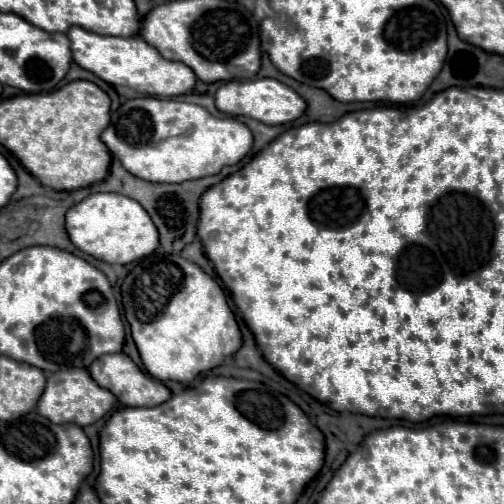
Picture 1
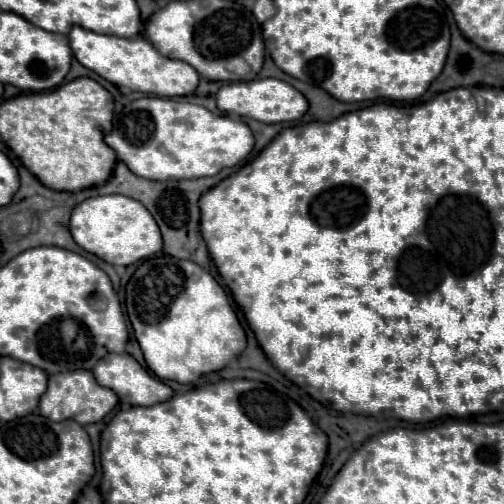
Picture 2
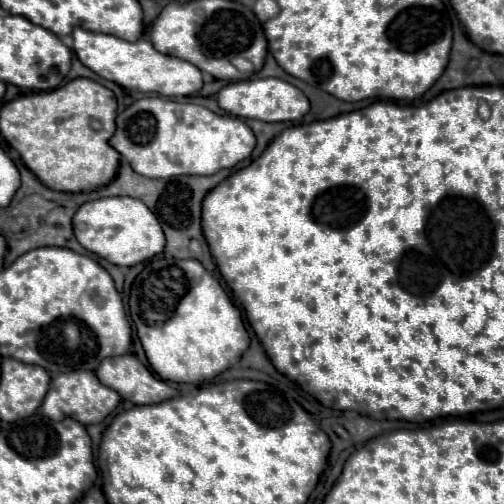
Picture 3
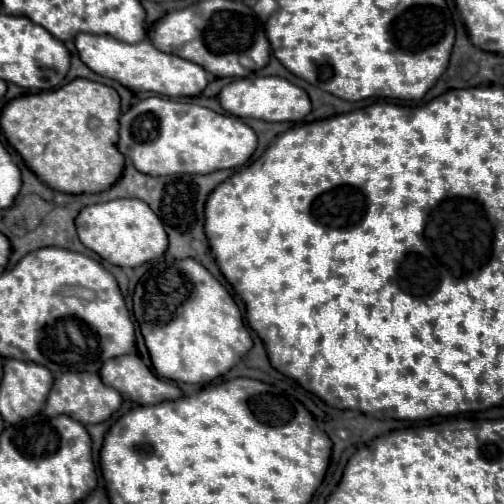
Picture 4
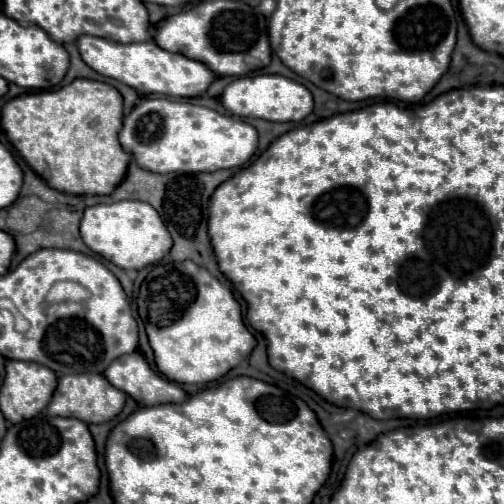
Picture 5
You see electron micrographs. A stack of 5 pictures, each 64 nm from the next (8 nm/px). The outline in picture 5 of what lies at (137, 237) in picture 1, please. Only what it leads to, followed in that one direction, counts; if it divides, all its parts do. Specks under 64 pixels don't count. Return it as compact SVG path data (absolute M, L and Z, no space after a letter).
M120 200L86 208L80 220L80 236L92 252L124 270L140 270L148 264L154 264L172 248L172 238L158 212L140 200Z

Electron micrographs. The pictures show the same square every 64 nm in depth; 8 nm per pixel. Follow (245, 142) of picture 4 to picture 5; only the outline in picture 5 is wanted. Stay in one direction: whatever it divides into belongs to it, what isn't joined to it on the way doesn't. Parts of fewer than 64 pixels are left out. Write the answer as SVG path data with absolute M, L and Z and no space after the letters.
M146 98L124 118L120 144L148 172L216 172L246 164L256 152L258 132L236 116L218 114L204 106L168 98Z

